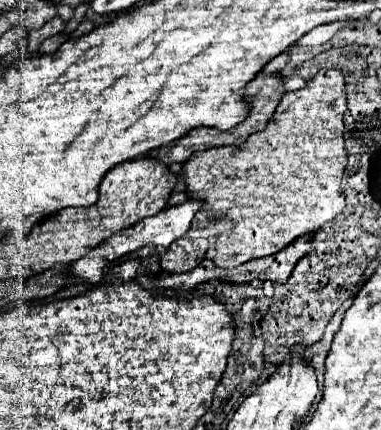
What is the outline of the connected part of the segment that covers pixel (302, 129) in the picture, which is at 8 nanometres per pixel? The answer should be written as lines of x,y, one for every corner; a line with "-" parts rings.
319,70
301,90
295,92
285,92
273,118
269,120
269,124
265,126
265,130
261,132
253,132
241,146
219,146
219,148
209,148
203,152
195,152
193,158
189,158
181,172
183,172
183,180
185,180
185,194
189,200
201,200
203,206
201,210
195,214
191,228
187,230
185,236
181,236
179,240
175,240
167,252
161,258
161,268
169,274
183,274
189,272
197,266
199,260
213,260
215,266
219,268
235,268
239,264
245,264
253,258
263,258
263,256
271,256
279,250
283,250
287,244
291,244
295,238
303,236
303,234
311,234
315,230
319,230
321,226
325,226
327,222
331,222
343,208
345,208
345,198
339,192
339,184
343,178
343,170
345,170
345,162
347,162
347,154
343,148
343,112
345,112
345,104
347,104
347,96
345,96
345,80
343,74
339,70

